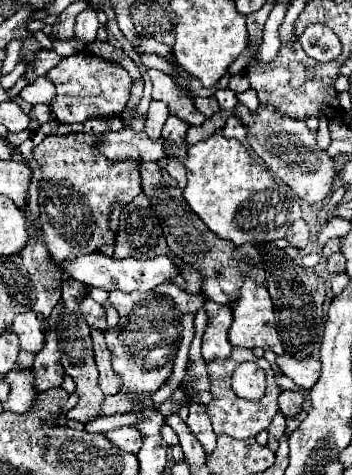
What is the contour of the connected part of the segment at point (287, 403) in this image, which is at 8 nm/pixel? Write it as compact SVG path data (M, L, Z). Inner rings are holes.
M284 390L278 396L278 406L286 416L294 416L300 412L302 404L304 404L306 396L302 392L294 392L294 390Z

